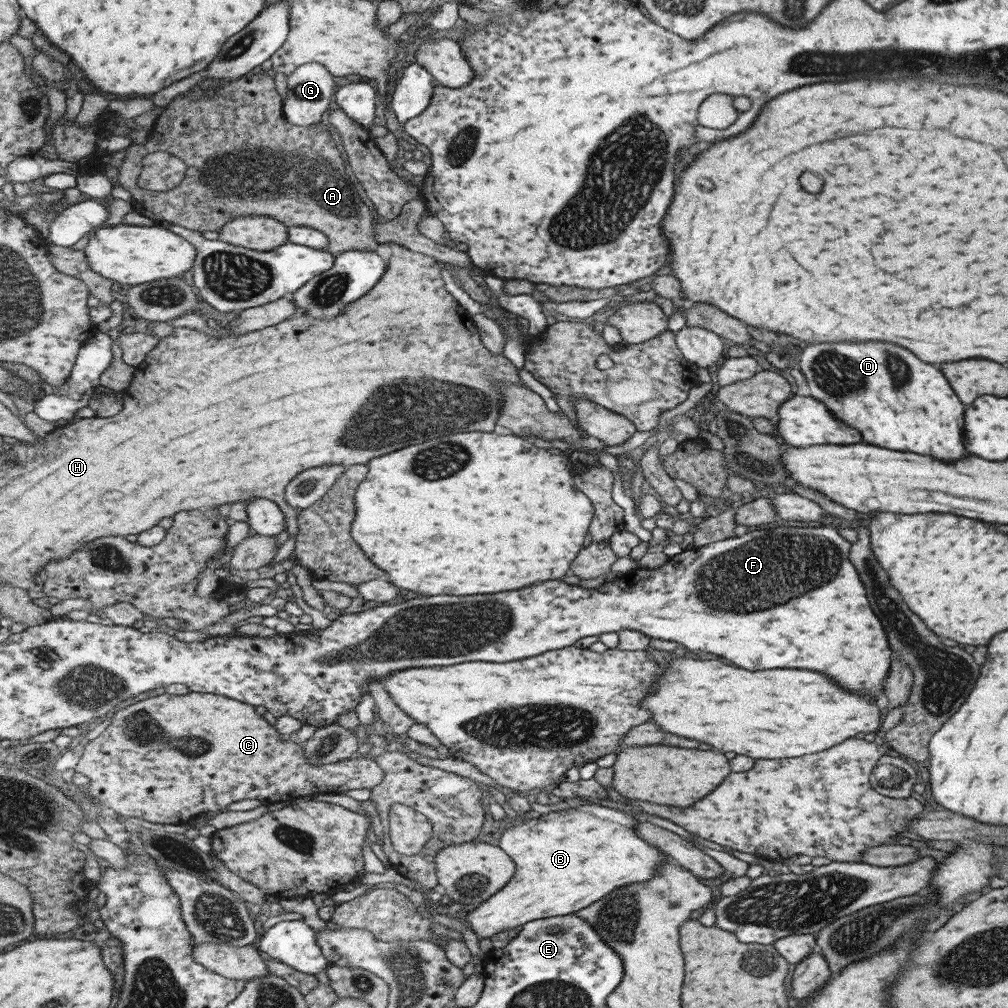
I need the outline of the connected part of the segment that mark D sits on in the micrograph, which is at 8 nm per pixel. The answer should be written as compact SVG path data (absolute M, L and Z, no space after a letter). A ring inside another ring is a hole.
M837 342L835 348L833 344L809 344L801 351L797 368L805 377L809 397L822 402L837 420L859 430L865 444L899 452L915 452L923 456L933 456L937 460L959 460L967 454L961 436L963 404L955 398L943 374L931 364L917 360L909 350L889 342ZM833 352L837 352L845 360L833 360Z

